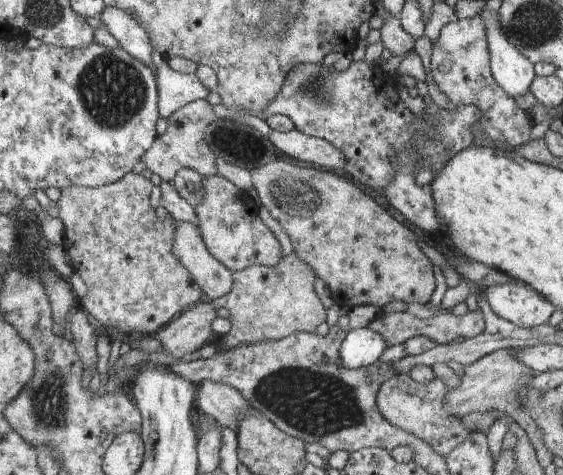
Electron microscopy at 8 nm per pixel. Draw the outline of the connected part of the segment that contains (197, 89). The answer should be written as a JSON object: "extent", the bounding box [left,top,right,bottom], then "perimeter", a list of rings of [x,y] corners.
{"extent":[152,53,210,118],"perimeter":[[[152,53],[153,67],[157,72],[158,88],[161,93],[161,113],[168,118],[175,110],[189,102],[206,99],[210,91],[202,84],[198,75],[174,71],[163,55]]]}

